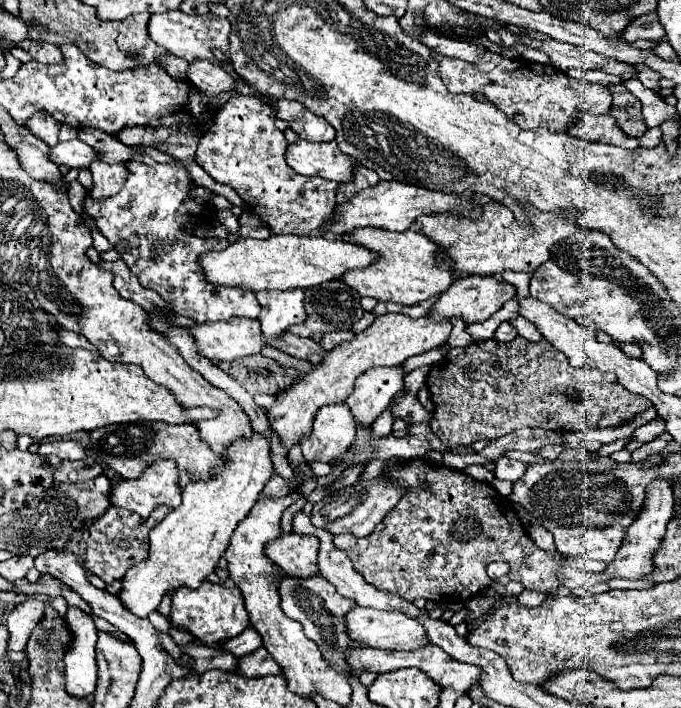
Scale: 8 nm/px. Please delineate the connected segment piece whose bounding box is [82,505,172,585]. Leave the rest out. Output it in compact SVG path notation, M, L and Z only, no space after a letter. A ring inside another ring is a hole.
M110 505L106 509L106 513L102 517L94 519L88 527L90 537L86 541L86 549L84 549L84 557L82 557L86 571L98 575L106 585L110 585L110 581L122 579L124 573L128 571L128 567L132 567L134 563L140 563L148 555L148 529L152 529L156 523L160 523L170 511L172 511L172 507L158 507L156 511L152 511L152 517L142 523L142 521L132 521L130 511Z

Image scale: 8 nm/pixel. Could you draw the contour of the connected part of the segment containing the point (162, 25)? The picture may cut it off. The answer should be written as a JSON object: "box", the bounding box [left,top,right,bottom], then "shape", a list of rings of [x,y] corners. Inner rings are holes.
{"box":[148,11,230,63],"shape":[[[166,11],[160,15],[150,15],[148,19],[148,35],[150,39],[164,47],[166,51],[170,51],[172,55],[184,57],[188,63],[192,63],[194,59],[208,59],[212,63],[218,63],[212,55],[212,47],[222,49],[224,53],[228,53],[228,33],[230,33],[230,23],[228,19],[220,19],[214,17],[212,13],[206,15],[186,15],[182,11]]]}

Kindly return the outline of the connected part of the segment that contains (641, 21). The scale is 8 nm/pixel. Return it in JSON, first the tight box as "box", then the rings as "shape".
{"box":[620,13,664,43],"shape":[[[646,13],[646,15],[638,17],[634,23],[628,23],[628,27],[620,35],[628,43],[634,43],[638,39],[660,41],[660,39],[664,39],[664,27],[660,27],[656,13]]]}

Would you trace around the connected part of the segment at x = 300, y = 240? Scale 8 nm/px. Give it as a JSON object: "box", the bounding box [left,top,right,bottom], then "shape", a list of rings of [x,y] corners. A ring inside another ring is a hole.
{"box":[200,235,378,291],"shape":[[[270,235],[268,239],[238,239],[224,251],[204,253],[200,263],[204,267],[206,279],[216,285],[242,287],[246,291],[260,289],[296,289],[314,287],[324,281],[342,277],[346,271],[364,269],[378,259],[376,251],[350,243],[346,239],[324,239],[316,237],[296,237],[296,235]]]}

